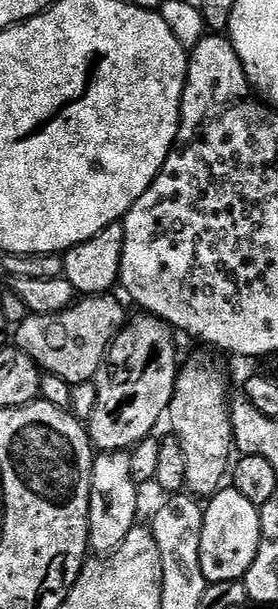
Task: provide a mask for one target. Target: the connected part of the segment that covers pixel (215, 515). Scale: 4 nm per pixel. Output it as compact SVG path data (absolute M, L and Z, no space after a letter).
M234 486L220 488L206 501L203 508L200 564L208 584L242 580L246 576L259 549L259 514L260 509L249 502L249 498L243 497Z

